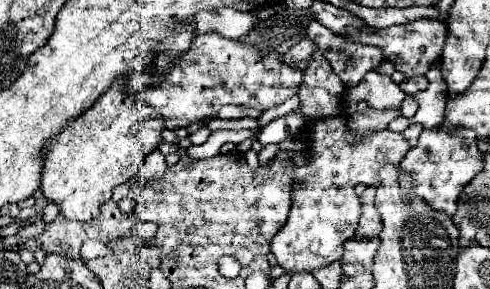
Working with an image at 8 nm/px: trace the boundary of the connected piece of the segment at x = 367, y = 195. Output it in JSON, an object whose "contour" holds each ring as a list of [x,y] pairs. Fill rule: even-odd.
{"contour":[[[370,186],[360,196],[361,215],[354,238],[372,238],[372,236],[378,236],[382,230],[380,215],[375,207],[375,192],[375,187]]]}

